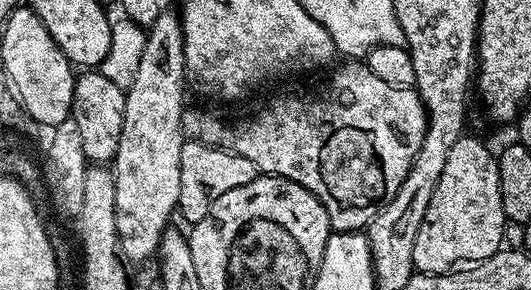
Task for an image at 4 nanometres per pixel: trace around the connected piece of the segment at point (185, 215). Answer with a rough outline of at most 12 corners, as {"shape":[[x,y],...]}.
{"shape":[[185,139],[178,216],[202,222],[222,194],[254,182],[250,158]]}

